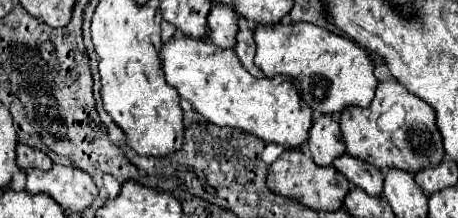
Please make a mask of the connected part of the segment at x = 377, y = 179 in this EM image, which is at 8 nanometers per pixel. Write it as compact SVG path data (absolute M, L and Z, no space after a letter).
M341 155L337 161L333 161L333 167L345 175L353 187L361 187L371 197L379 197L383 193L383 171L373 169L373 165L349 155Z

